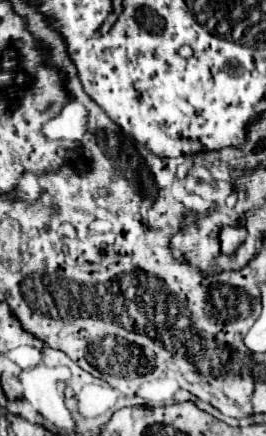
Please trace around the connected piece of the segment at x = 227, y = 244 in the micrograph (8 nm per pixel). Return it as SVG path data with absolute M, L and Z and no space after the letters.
M223 226L221 228L221 250L223 250L223 254L231 254L235 250L235 246L241 244L243 240L245 240L245 228L243 226L237 226L237 228Z

